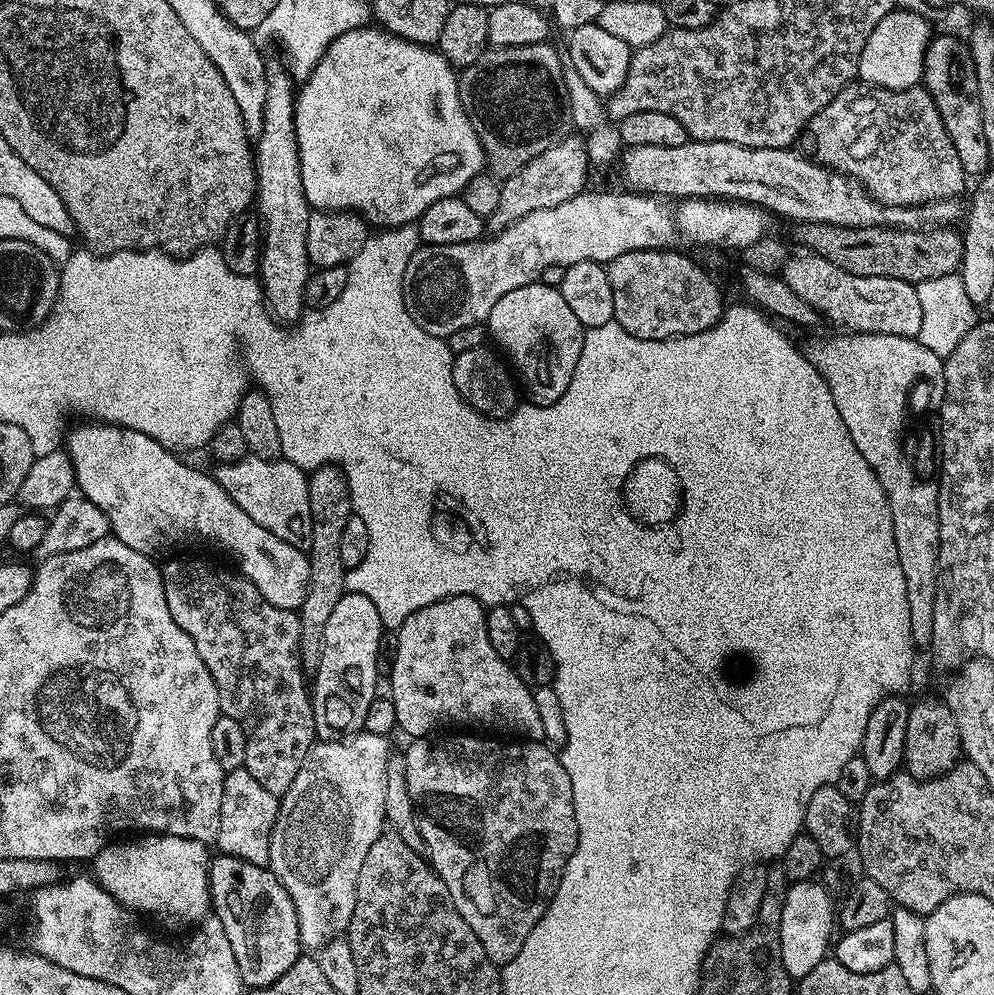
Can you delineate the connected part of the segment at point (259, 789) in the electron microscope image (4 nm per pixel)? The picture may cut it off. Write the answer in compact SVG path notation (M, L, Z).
M244 768L227 773L222 786L222 814L218 822L215 847L226 856L242 858L251 864L267 865L270 858L270 834L274 830L280 800L261 786Z

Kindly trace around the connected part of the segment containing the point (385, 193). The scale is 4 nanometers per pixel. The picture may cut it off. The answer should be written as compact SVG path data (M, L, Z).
M379 26L355 28L330 42L312 73L301 84L304 85L301 88L299 85L294 96L294 130L298 142L298 162L302 170L302 190L309 209L325 212L351 210L363 216L373 229L397 228L419 221L421 214L430 206L434 206L434 202L442 198L460 196L466 184L485 171L486 161L482 142L478 142L478 134L474 134L474 126L470 126L470 118L462 106L457 69L453 68L450 62L446 62L444 55L435 47L404 40Z

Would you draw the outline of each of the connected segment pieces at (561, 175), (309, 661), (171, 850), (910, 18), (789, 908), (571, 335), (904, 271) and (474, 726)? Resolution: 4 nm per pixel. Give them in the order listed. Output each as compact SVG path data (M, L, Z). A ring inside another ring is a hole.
M568 134L557 140L546 150L542 150L538 158L530 158L530 162L522 166L522 170L518 170L500 184L501 201L486 220L489 233L501 232L503 228L526 218L526 214L534 214L534 210L553 208L558 206L558 202L566 202L579 192L585 191L587 184L584 183L588 180L588 168L590 169L588 146L579 135L576 136Z
M334 464L317 468L308 476L308 493L312 519L310 540L306 545L310 562L310 586L306 586L306 598L302 598L298 615L300 617L300 664L304 667L305 673L314 674L322 662L326 625L330 622L330 614L334 614L334 606L338 606L346 591L344 586L346 569L342 566L341 557L342 529L354 513L346 478Z
M163 834L132 838L129 844L109 842L90 861L91 875L112 897L145 917L157 916L172 924L196 926L209 915L212 887L208 881L209 845Z
M893 10L886 14L886 18L870 30L870 38L866 38L866 46L862 46L856 75L865 85L897 92L917 87L924 79L924 55L928 43L932 41L934 29L918 13L900 11Z
M815 879L789 883L786 902L782 906L782 962L786 962L786 970L793 978L810 974L818 962L826 959L834 938L834 900L832 904L828 897L829 889L823 883L816 883Z
M544 283L518 286L518 290L502 294L502 298L494 302L494 310L490 310L486 321L489 337L493 341L496 339L495 347L510 361L519 383L528 391L527 399L534 404L553 404L558 402L558 398L562 398L562 394L566 394L570 378L574 374L574 366L578 366L578 354L582 354L582 342L586 331L570 310L566 298L562 298L559 287L552 285L551 288Z
M796 222L791 225L792 236L813 256L824 256L834 266L850 274L869 276L870 278L898 278L907 284L921 284L930 278L942 278L953 275L962 262L963 235L955 227L941 226L931 230L922 228L847 228L837 224L819 224L818 222Z
M451 596L430 606L422 606L422 610L412 612L410 618L402 622L397 631L398 652L393 660L390 684L396 724L408 738L423 738L437 730L447 729L444 728L447 724L456 723L465 724L468 730L483 730L488 734L519 738L524 742L544 740L542 717L538 715L538 706L534 706L533 689L522 682L515 667L503 660L498 650L494 650L486 634L485 611L485 605L473 596Z

